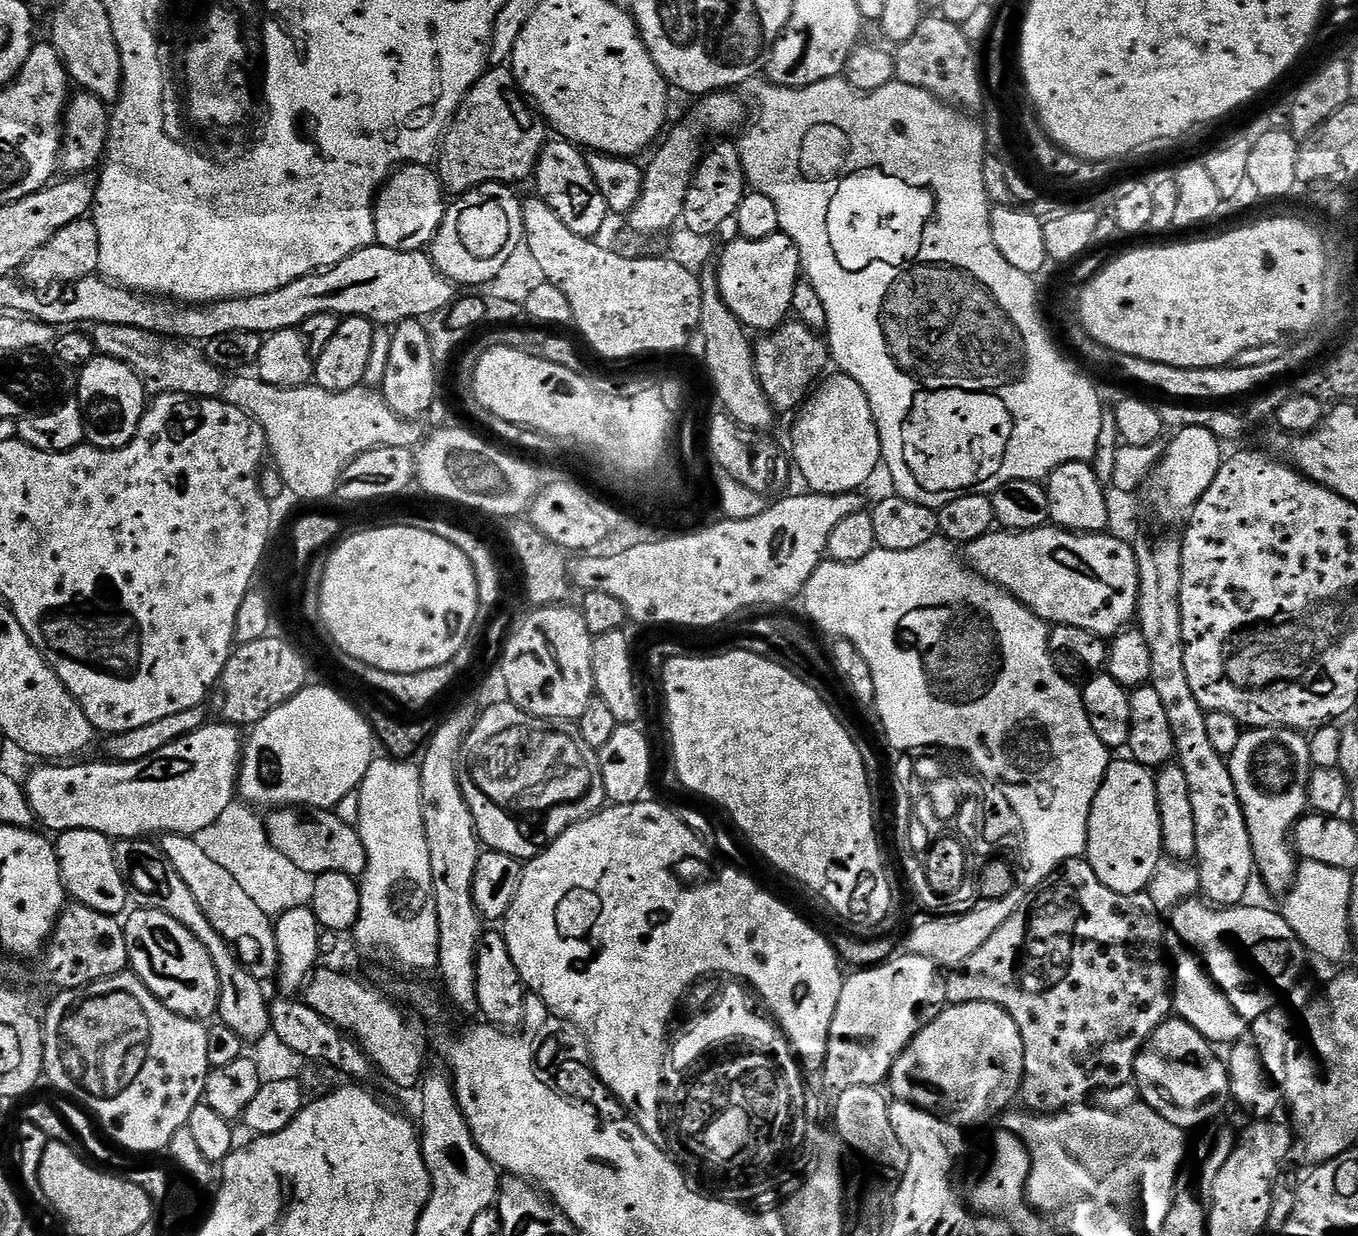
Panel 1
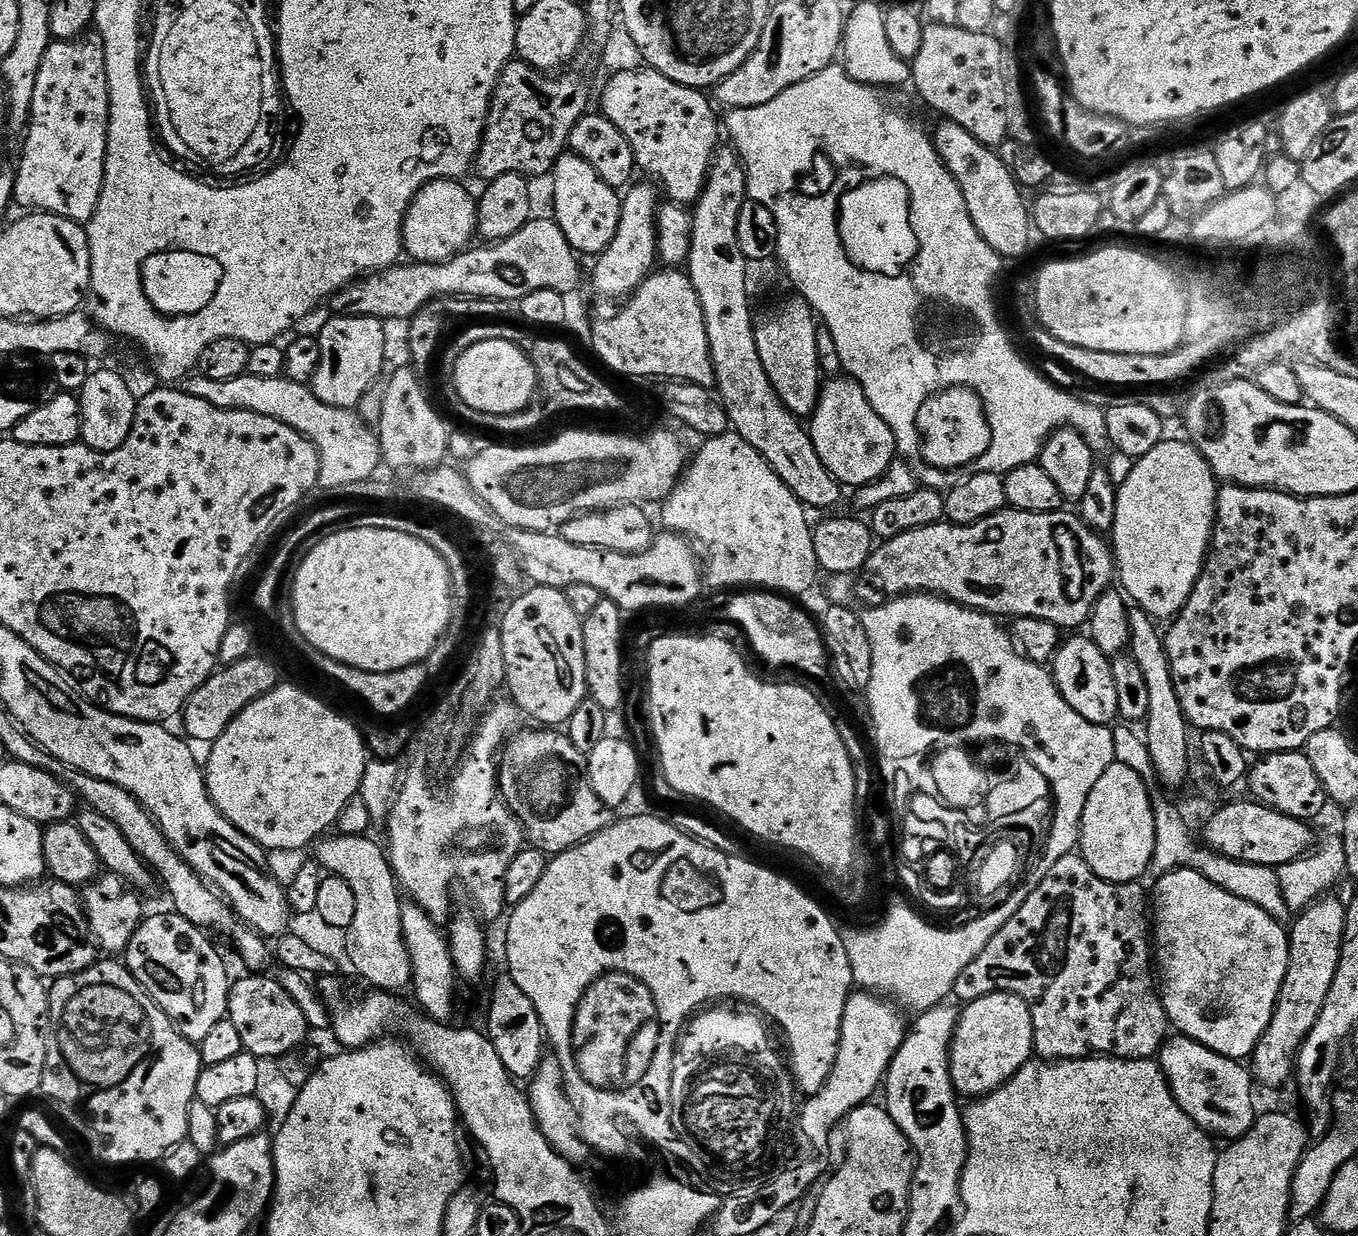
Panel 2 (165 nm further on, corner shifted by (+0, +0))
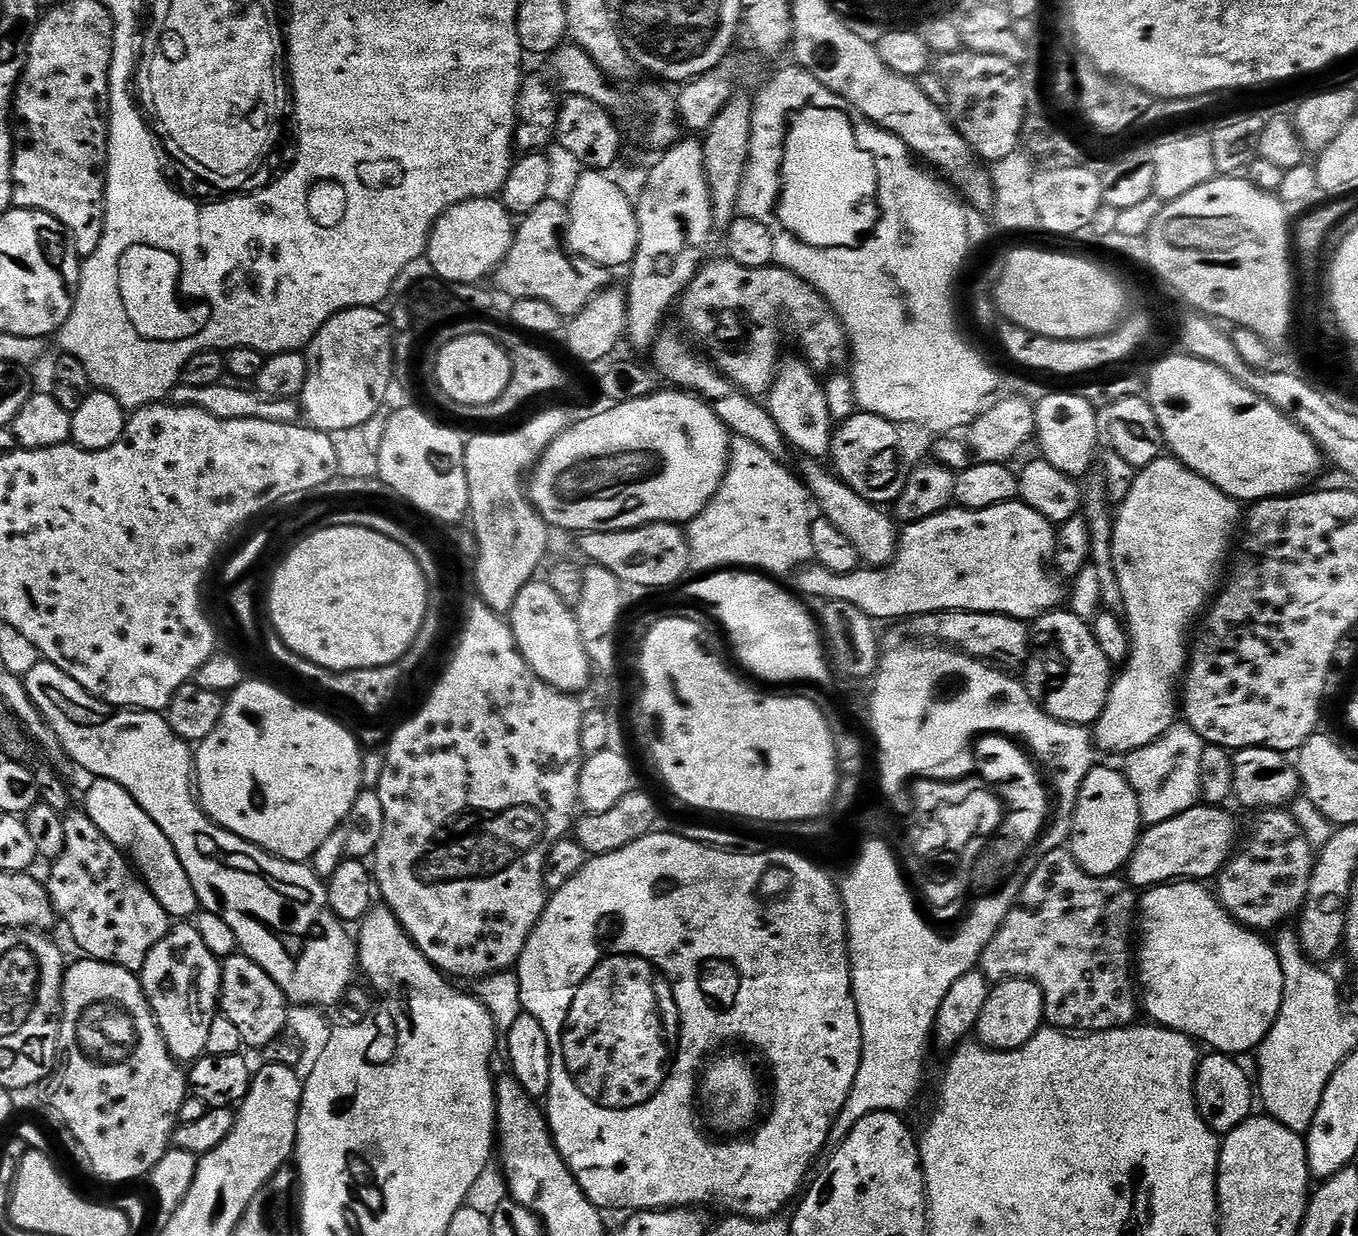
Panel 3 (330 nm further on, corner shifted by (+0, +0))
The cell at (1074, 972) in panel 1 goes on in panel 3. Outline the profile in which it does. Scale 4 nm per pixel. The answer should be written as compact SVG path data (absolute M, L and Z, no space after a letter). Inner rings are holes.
M1067 847L1055 848L1038 862L1036 868L1028 873L1024 889L1013 908L1008 909L1006 918L1000 929L990 938L990 946L982 950L979 967L987 970L993 977L1000 980L1033 980L1044 995L1044 1018L1051 1027L1069 1034L1087 1034L1089 1032L1105 1032L1119 1028L1131 1028L1137 1023L1138 992L1134 987L1134 925L1138 920L1138 892L1128 883L1127 879L1115 876L1095 876L1082 870L1080 863L1072 857Z

